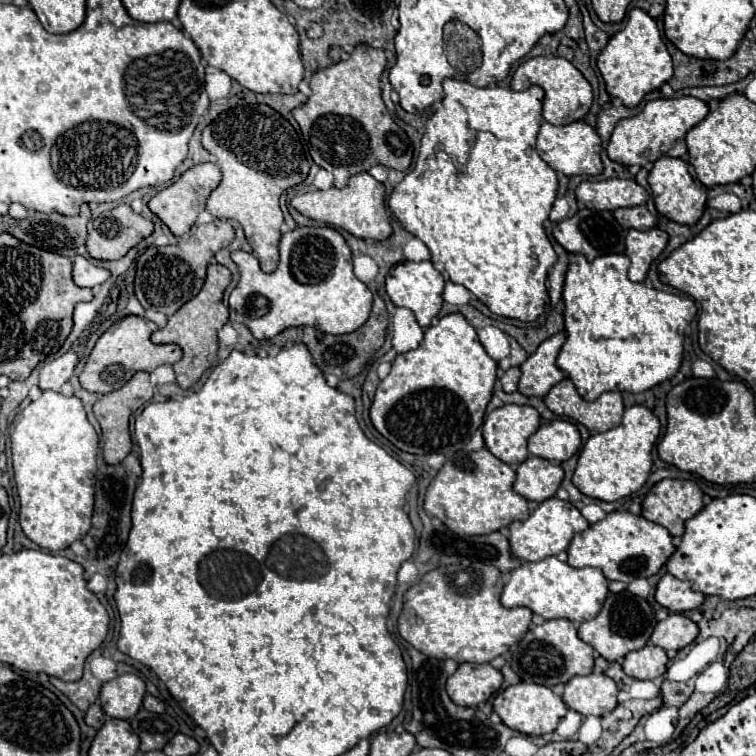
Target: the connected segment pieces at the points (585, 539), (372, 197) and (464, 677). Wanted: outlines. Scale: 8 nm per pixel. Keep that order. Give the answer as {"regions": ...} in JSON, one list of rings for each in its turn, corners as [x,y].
{"regions":[[[[611,512],[601,522],[595,522],[573,536],[567,548],[567,564],[573,568],[595,566],[603,570],[607,580],[631,582],[635,578],[649,578],[657,574],[673,552],[675,546],[671,544],[671,534],[663,526],[631,512]]],[[[367,172],[351,176],[345,188],[329,188],[329,190],[315,190],[315,192],[299,194],[291,200],[291,206],[299,210],[303,216],[317,222],[325,222],[335,228],[343,228],[355,238],[385,240],[391,236],[391,224],[385,210],[385,186]]],[[[461,664],[455,670],[455,674],[447,678],[447,694],[459,706],[477,706],[489,700],[501,688],[501,682],[503,682],[501,672],[495,670],[491,664]]]]}

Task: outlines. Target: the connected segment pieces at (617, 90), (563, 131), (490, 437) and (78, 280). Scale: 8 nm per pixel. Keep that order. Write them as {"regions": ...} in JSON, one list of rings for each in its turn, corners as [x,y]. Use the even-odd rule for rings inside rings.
{"regions":[[[[631,8],[627,26],[621,32],[617,32],[609,40],[605,50],[599,54],[597,68],[603,76],[607,94],[619,98],[627,108],[635,108],[645,94],[649,94],[651,90],[657,90],[661,84],[669,82],[669,78],[673,76],[671,56],[667,52],[667,46],[661,40],[659,28],[655,20],[639,8]]],[[[577,120],[565,126],[553,126],[549,122],[543,122],[537,134],[537,152],[539,156],[557,172],[563,172],[565,176],[575,176],[575,174],[599,174],[603,170],[601,164],[601,138],[597,136],[595,128],[591,128],[587,122]]],[[[505,404],[489,412],[481,426],[485,448],[515,468],[529,456],[527,438],[539,428],[539,424],[541,418],[535,408]]],[[[75,256],[73,260],[73,282],[83,288],[93,288],[103,284],[109,278],[109,270],[95,266],[91,260],[83,256]]]]}

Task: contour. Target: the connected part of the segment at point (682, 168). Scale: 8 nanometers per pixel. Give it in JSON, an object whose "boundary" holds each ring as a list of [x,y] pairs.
{"boundary":[[[669,156],[659,158],[653,164],[653,170],[649,172],[649,186],[653,190],[655,208],[659,214],[667,216],[669,220],[677,224],[685,224],[685,226],[691,226],[701,218],[705,210],[705,202],[707,202],[707,192],[699,182],[691,178],[687,164],[681,158],[669,158]]]}

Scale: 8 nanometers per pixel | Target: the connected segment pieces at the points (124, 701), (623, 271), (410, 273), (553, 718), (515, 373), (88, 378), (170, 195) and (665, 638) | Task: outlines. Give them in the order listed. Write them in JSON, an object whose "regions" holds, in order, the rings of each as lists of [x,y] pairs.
{"regions":[[[[121,674],[101,688],[101,708],[111,718],[133,718],[141,708],[141,700],[145,696],[145,682],[135,674]]],[[[575,254],[571,258],[571,264],[565,272],[565,284],[563,284],[563,304],[565,304],[565,344],[559,352],[559,358],[557,358],[557,366],[569,376],[569,380],[575,384],[577,392],[581,398],[585,398],[587,402],[593,402],[597,400],[603,392],[609,392],[609,390],[619,390],[619,392],[643,392],[643,390],[649,390],[653,388],[655,384],[671,378],[677,374],[679,366],[681,366],[681,358],[683,358],[683,332],[685,328],[689,326],[689,322],[695,318],[697,314],[697,306],[695,302],[689,298],[689,296],[677,296],[677,294],[667,294],[667,292],[661,292],[661,290],[655,290],[655,288],[649,288],[645,284],[639,284],[639,282],[631,282],[629,276],[627,276],[627,270],[629,270],[629,264],[631,260],[625,256],[625,254],[607,254],[607,256],[599,256],[591,262],[587,262],[587,258],[583,254]]],[[[401,262],[391,268],[391,272],[387,274],[387,282],[385,282],[391,302],[395,306],[409,308],[415,314],[415,320],[421,328],[427,328],[431,324],[433,316],[439,314],[441,304],[443,304],[443,296],[441,296],[443,286],[445,286],[445,280],[443,280],[441,272],[437,272],[431,262],[417,262],[417,264],[415,262]]],[[[519,682],[515,686],[505,688],[503,692],[499,692],[495,696],[493,712],[511,730],[517,730],[517,732],[527,734],[527,736],[543,736],[543,734],[549,734],[557,728],[559,720],[567,712],[567,704],[559,696],[555,696],[551,692],[551,688],[547,688],[547,686],[541,686],[535,682]]],[[[509,368],[509,370],[499,378],[503,390],[505,390],[505,392],[515,392],[515,390],[517,390],[519,376],[521,376],[521,370],[519,370],[519,368]]],[[[127,316],[119,322],[115,322],[107,332],[101,334],[101,338],[97,340],[95,348],[91,350],[83,372],[79,374],[79,382],[87,392],[95,392],[95,394],[107,394],[113,392],[121,386],[125,386],[131,376],[139,370],[151,372],[157,366],[163,364],[175,364],[177,360],[181,360],[183,352],[177,344],[163,344],[157,346],[149,340],[151,332],[157,330],[155,322],[141,318],[141,316]]],[[[203,162],[197,164],[193,168],[189,168],[187,172],[181,174],[181,178],[177,182],[173,182],[169,188],[157,192],[151,200],[149,200],[149,210],[167,224],[167,228],[173,232],[173,236],[181,238],[183,234],[187,234],[191,230],[191,226],[197,220],[197,214],[201,210],[205,210],[205,202],[209,198],[209,194],[219,186],[221,182],[221,170],[213,164],[213,162]]],[[[669,614],[655,626],[651,642],[663,650],[681,650],[687,644],[691,644],[697,638],[697,634],[699,628],[693,620],[689,620],[683,614]]]]}

